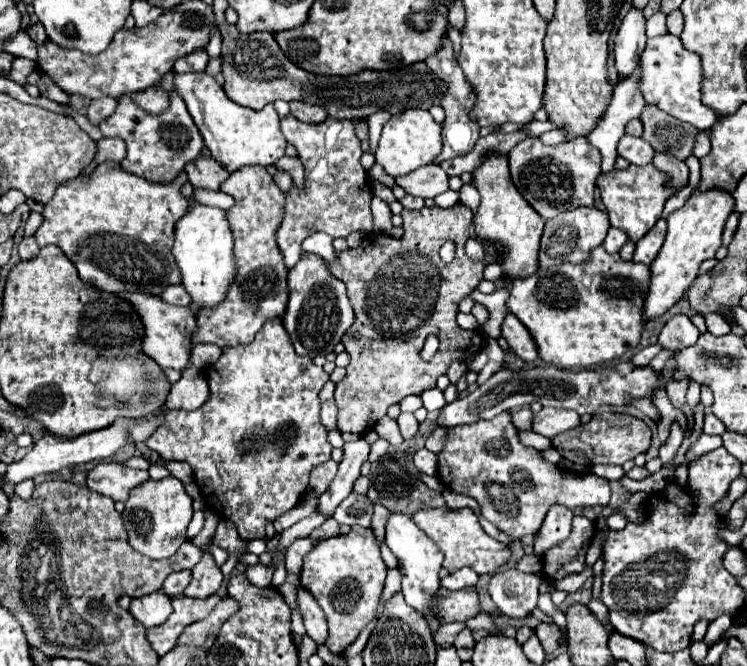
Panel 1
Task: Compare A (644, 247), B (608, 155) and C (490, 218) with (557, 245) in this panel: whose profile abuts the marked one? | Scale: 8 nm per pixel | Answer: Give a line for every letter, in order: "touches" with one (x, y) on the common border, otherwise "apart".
A: apart
B: apart
C: touches (539, 244)

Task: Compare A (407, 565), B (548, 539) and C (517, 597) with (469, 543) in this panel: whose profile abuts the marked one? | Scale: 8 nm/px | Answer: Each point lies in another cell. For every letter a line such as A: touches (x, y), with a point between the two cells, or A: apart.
A: touches (430, 539)
B: apart
C: touches (498, 570)

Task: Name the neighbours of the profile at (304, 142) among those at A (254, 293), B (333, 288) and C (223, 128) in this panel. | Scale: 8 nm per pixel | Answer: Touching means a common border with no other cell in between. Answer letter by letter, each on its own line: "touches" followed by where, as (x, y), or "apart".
A: touches (275, 233)
B: touches (297, 262)
C: touches (282, 132)

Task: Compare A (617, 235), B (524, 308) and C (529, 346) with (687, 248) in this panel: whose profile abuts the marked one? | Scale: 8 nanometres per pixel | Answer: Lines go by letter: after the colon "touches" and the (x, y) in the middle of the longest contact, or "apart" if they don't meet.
A: apart
B: touches (645, 294)
C: apart

